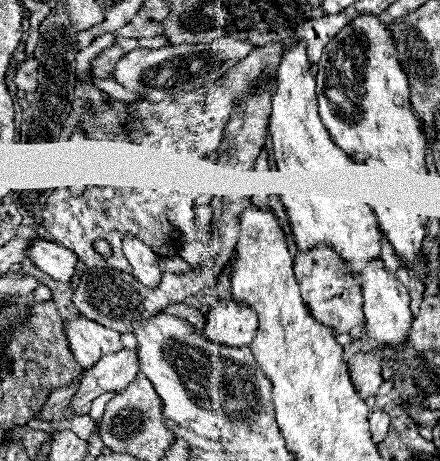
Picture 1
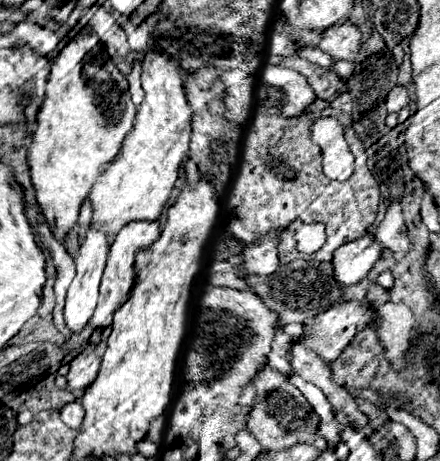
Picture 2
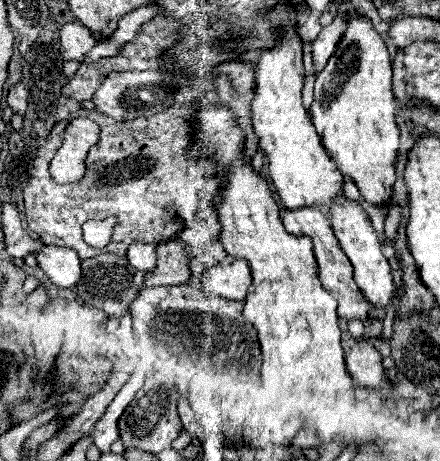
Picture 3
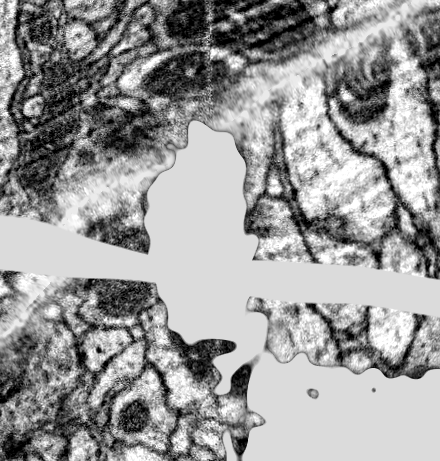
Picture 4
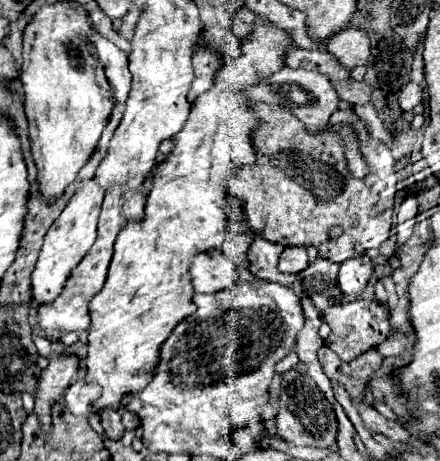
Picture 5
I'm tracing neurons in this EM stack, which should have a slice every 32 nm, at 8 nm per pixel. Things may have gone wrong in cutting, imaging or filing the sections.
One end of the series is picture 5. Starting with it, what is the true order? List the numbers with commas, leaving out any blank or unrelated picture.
5, 3, 2, 1, 4

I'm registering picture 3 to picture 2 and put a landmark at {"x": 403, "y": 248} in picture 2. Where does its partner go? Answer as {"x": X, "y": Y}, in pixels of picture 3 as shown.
{"x": 8, "y": 257}

